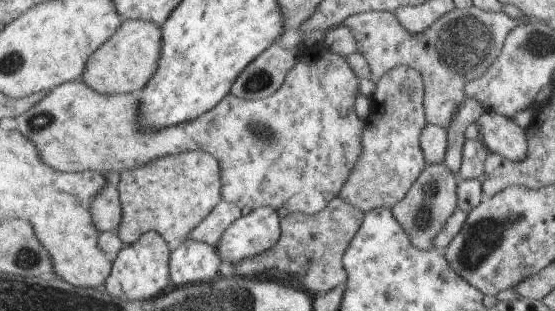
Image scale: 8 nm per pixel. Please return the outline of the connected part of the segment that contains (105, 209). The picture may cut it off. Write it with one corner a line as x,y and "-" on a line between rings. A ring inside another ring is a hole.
107,183
103,191
93,199
91,213
93,213
93,223
101,233
117,231
123,221
123,203
119,187

